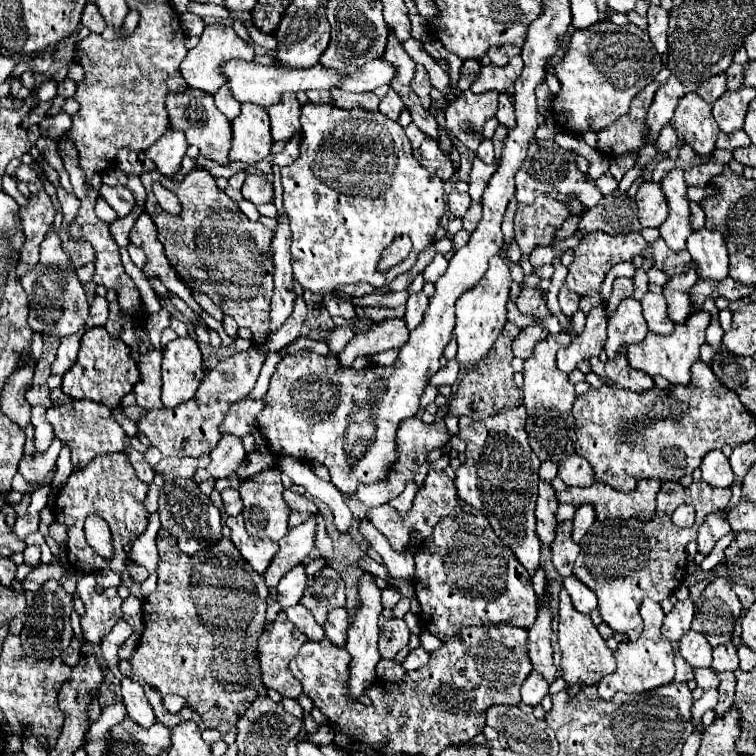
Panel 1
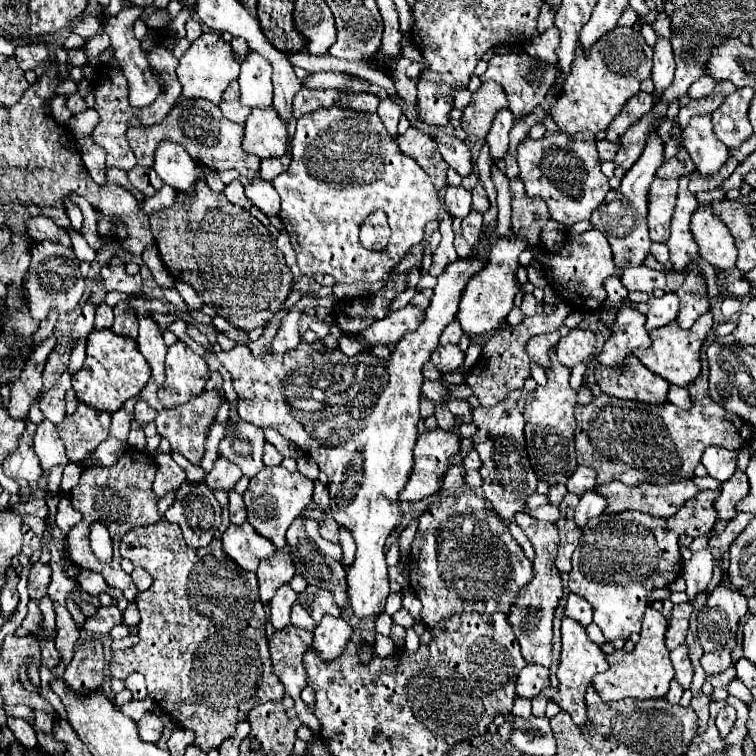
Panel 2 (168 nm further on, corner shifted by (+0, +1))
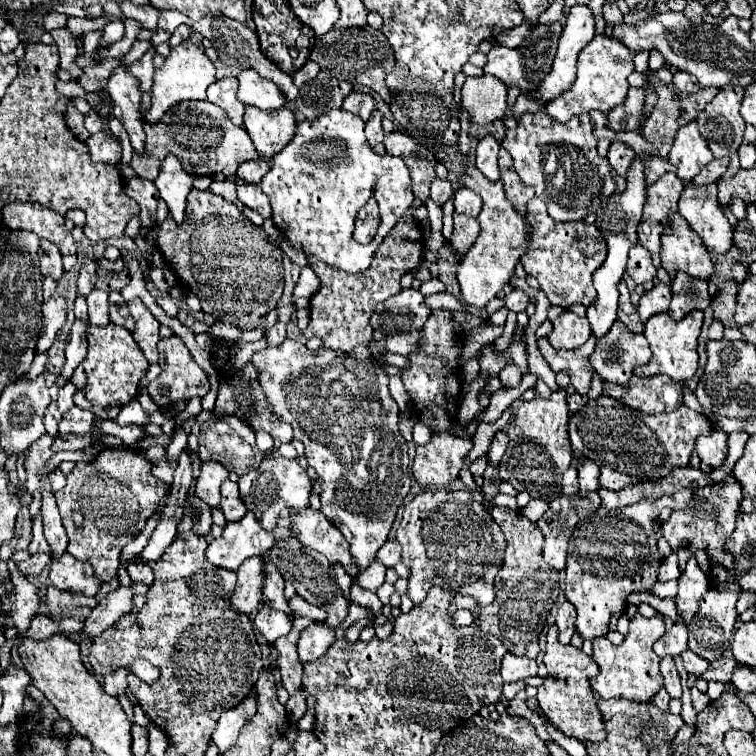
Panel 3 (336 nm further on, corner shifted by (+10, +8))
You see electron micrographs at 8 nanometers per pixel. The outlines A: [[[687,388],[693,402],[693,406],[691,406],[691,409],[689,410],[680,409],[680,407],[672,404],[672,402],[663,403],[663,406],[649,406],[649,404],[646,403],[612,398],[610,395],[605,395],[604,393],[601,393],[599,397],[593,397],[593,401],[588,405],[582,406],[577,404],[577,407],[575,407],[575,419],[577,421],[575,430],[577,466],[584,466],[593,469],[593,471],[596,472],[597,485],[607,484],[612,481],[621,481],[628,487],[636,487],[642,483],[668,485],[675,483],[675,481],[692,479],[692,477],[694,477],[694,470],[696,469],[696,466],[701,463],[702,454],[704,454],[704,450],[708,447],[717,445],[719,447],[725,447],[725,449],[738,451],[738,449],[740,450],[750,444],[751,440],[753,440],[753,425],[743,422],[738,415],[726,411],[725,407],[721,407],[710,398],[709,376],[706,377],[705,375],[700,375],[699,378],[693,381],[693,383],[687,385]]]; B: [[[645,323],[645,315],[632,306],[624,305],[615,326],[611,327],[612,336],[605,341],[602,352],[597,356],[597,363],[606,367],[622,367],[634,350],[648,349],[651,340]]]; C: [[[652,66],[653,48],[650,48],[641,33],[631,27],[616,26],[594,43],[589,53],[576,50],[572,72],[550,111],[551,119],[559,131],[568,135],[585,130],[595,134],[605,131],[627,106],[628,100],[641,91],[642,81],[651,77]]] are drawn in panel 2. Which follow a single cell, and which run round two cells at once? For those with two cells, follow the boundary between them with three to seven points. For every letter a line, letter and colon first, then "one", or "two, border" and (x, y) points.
A: one
B: one
C: one

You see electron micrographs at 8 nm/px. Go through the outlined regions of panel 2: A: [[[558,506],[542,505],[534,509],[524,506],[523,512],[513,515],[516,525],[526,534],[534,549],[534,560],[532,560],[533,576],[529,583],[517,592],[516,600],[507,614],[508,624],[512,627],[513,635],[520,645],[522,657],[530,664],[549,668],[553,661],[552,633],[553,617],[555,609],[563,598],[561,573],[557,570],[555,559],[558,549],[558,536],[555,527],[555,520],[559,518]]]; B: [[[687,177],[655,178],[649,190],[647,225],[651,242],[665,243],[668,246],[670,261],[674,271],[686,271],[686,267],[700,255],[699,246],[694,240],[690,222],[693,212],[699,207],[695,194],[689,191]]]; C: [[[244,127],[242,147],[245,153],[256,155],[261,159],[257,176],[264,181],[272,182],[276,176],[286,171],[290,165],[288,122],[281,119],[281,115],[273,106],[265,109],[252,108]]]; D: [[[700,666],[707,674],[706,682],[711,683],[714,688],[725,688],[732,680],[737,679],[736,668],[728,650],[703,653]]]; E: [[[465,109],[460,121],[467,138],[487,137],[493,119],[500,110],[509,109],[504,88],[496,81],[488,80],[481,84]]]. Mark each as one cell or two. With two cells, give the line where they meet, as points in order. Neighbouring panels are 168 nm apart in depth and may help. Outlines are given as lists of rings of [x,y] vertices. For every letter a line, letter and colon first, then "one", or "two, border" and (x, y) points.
A: two, border (522, 512), (540, 520), (554, 523)
B: two, border (679, 179), (676, 200), (670, 219), (669, 235), (665, 243)
C: two, border (288, 154), (267, 157), (261, 160)
D: two, border (733, 664), (731, 667), (719, 672), (707, 674)
E: one

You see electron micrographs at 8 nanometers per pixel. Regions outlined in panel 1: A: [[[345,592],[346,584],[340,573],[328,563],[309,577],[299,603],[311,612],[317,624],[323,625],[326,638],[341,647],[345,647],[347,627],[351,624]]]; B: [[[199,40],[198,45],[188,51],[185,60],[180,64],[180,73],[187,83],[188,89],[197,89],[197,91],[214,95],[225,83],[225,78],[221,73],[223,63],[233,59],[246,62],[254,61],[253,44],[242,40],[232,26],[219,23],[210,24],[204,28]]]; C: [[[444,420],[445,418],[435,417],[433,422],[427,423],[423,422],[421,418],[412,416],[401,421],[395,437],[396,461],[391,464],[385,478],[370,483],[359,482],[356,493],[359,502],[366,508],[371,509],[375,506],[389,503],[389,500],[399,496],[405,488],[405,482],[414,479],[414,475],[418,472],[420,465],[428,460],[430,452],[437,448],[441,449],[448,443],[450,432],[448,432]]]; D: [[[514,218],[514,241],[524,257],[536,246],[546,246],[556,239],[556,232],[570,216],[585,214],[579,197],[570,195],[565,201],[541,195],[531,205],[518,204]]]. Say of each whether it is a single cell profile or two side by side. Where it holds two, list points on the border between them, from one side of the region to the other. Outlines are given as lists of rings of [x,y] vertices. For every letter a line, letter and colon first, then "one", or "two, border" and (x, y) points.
A: two, border (344, 605), (333, 607), (326, 614), (323, 624)
B: one
C: one
D: one

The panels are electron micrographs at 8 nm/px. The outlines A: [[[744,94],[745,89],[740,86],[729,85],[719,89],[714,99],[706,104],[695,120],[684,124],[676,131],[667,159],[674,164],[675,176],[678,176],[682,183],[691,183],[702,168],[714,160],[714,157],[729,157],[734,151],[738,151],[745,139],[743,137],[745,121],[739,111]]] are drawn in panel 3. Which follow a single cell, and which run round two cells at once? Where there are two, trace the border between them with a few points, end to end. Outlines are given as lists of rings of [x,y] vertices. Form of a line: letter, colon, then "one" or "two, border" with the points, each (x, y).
A: two, border (695, 118), (697, 128), (705, 140), (706, 146), (715, 156)

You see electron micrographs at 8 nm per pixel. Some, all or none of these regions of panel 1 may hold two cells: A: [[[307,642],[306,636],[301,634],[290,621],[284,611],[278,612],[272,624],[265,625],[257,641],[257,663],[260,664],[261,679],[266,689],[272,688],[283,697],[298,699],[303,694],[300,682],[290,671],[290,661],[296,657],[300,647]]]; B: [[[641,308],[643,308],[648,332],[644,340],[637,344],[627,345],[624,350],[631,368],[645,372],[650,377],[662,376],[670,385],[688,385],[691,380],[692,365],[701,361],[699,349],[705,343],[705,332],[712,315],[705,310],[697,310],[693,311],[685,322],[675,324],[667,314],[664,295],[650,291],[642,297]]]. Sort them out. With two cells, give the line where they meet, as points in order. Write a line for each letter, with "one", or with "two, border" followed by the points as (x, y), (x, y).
A: one
B: two, border (675, 324), (670, 333), (663, 335), (648, 331)

